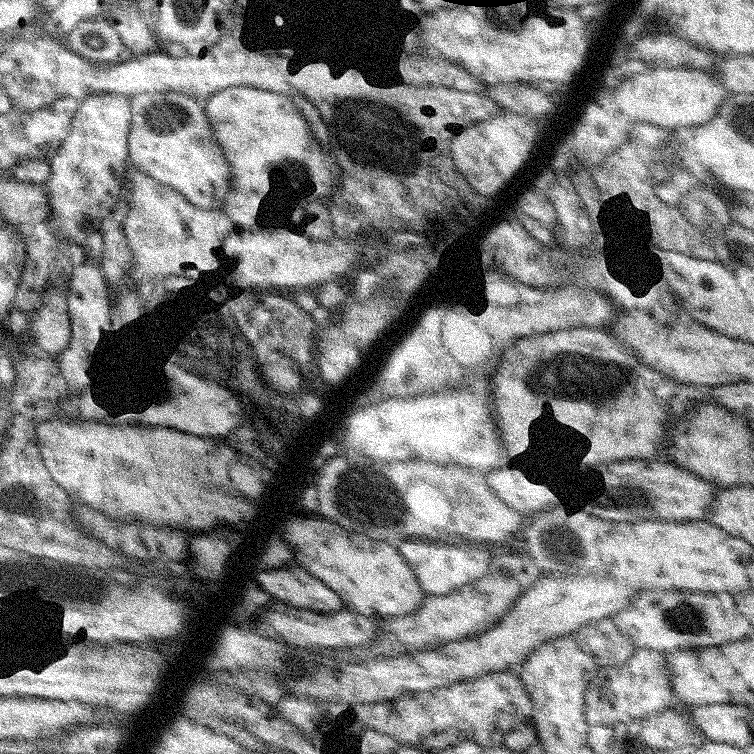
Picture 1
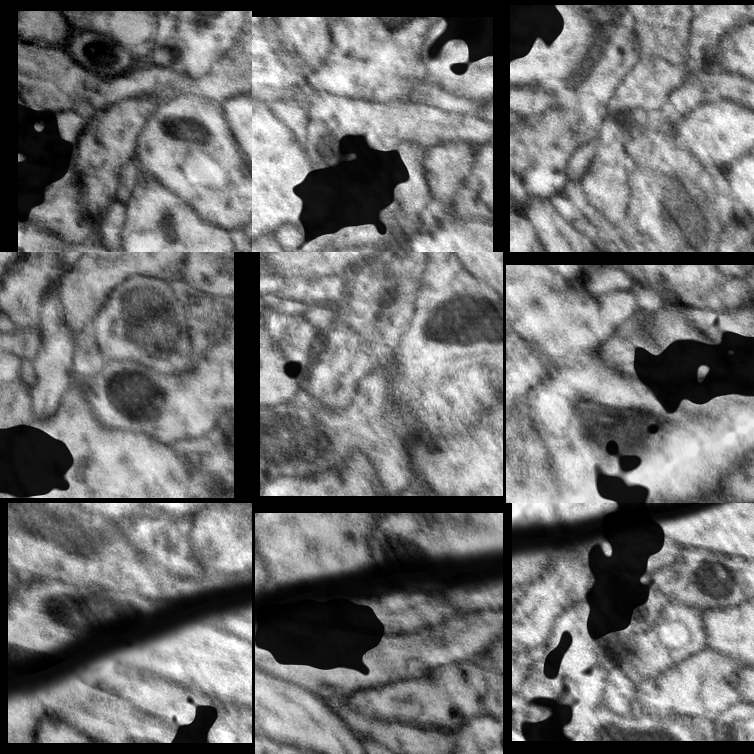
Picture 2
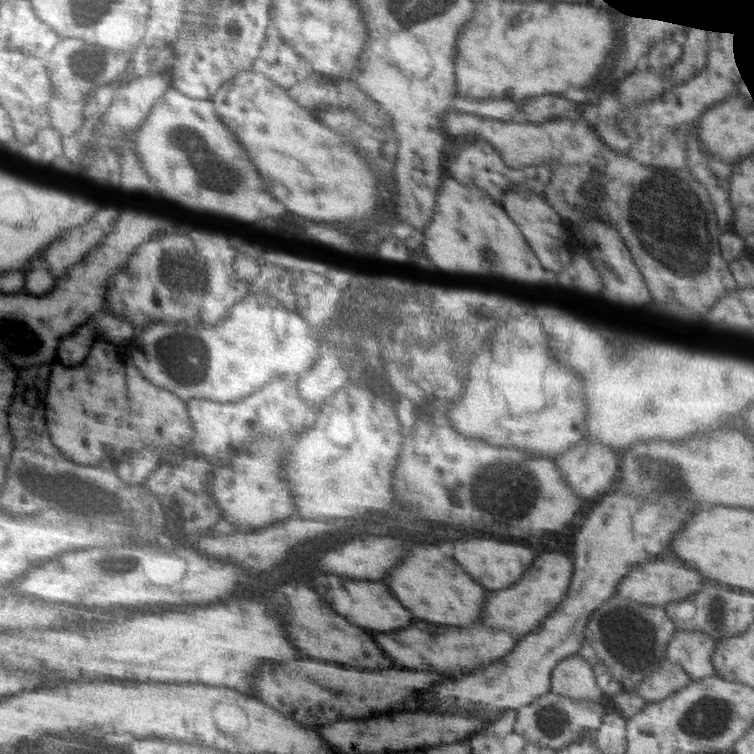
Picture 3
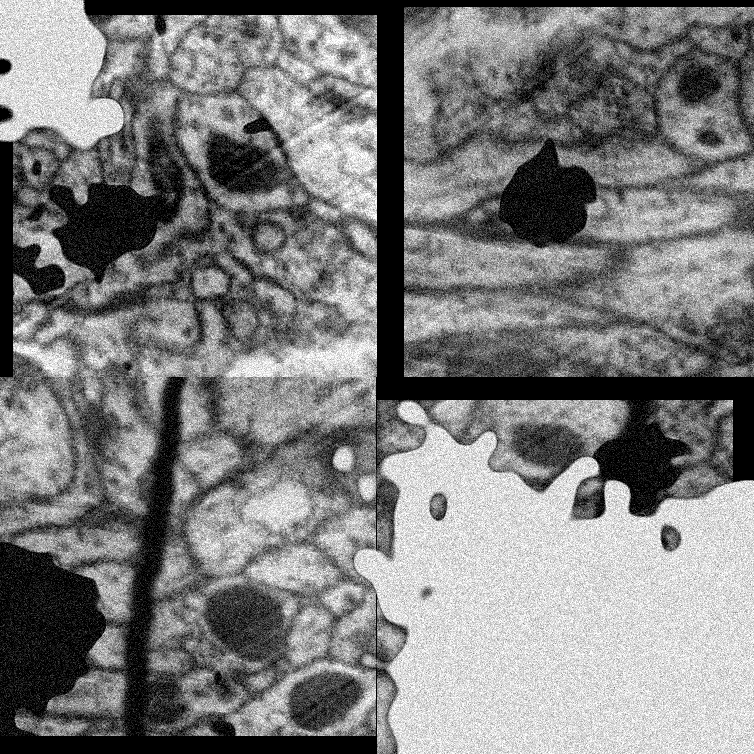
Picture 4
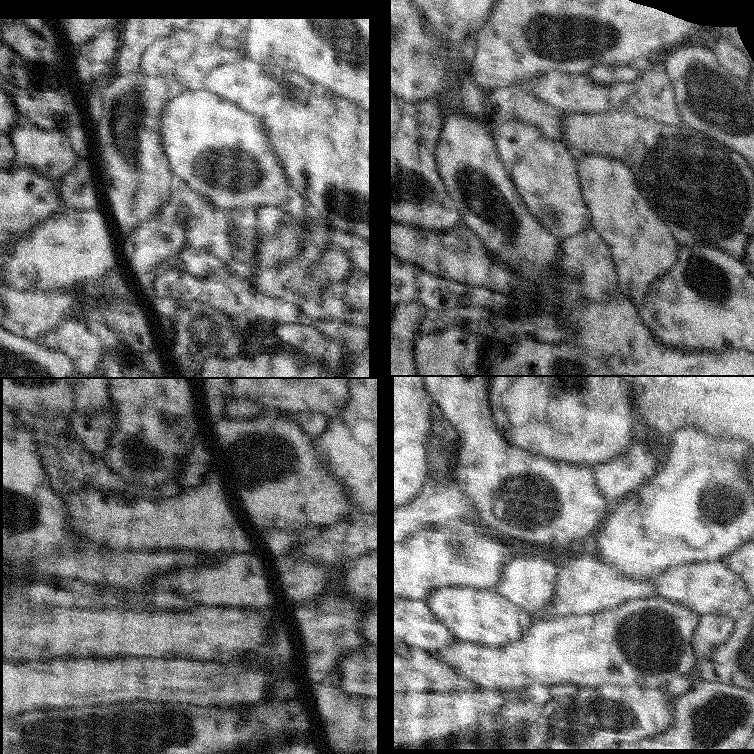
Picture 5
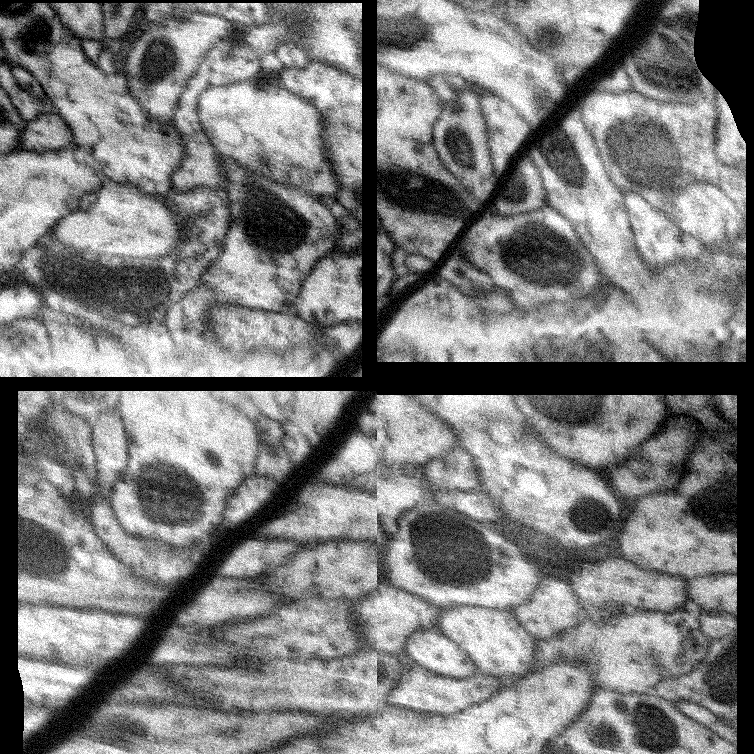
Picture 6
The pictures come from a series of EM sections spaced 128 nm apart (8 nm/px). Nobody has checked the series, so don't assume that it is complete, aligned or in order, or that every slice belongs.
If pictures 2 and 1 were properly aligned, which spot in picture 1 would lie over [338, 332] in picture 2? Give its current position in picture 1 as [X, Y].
[362, 336]

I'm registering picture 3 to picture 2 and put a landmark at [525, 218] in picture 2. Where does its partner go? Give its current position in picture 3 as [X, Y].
[513, 225]

